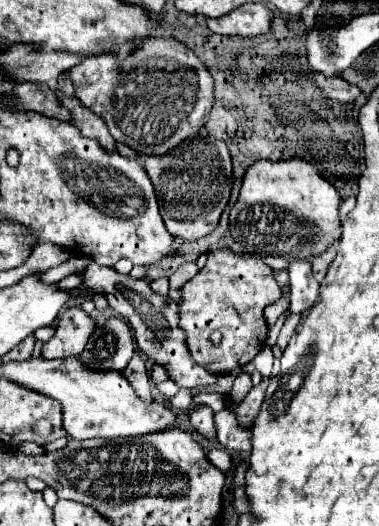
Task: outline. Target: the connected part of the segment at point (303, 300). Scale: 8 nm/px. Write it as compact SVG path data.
M292 260L288 266L290 272L290 308L286 314L294 314L294 312L304 312L308 310L316 298L318 298L318 282L312 274L310 262L308 260Z

